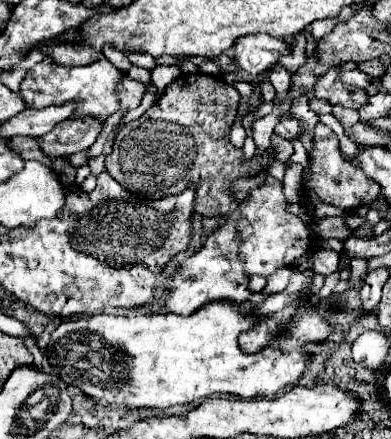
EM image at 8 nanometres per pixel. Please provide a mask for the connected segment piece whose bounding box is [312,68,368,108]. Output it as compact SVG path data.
M340 68L328 70L316 84L314 84L314 94L320 100L328 100L332 106L340 105L346 108L360 108L366 104L368 96L364 90L356 86L346 86L340 82Z

